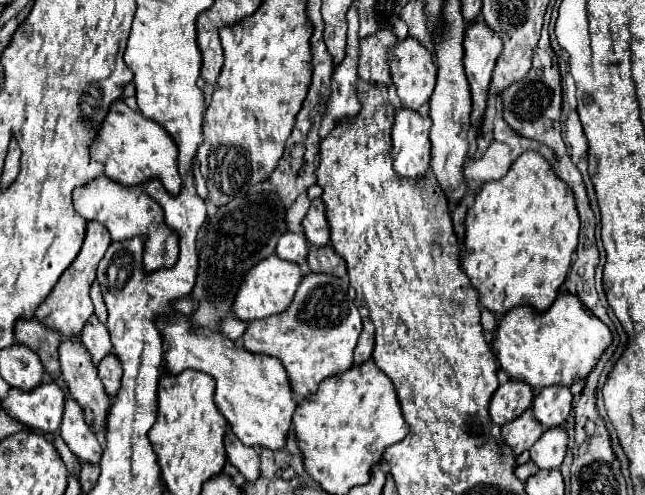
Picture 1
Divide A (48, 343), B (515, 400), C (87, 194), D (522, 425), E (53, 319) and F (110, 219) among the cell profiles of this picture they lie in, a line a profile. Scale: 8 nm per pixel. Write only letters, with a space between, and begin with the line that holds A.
A
B
C F
D
E

